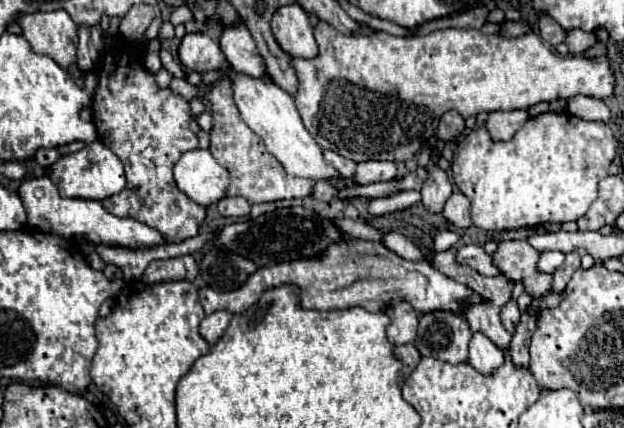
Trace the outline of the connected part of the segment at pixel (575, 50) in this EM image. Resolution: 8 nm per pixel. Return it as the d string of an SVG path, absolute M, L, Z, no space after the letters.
M580 28L566 30L566 46L572 54L582 54L596 44L596 32L584 32Z

